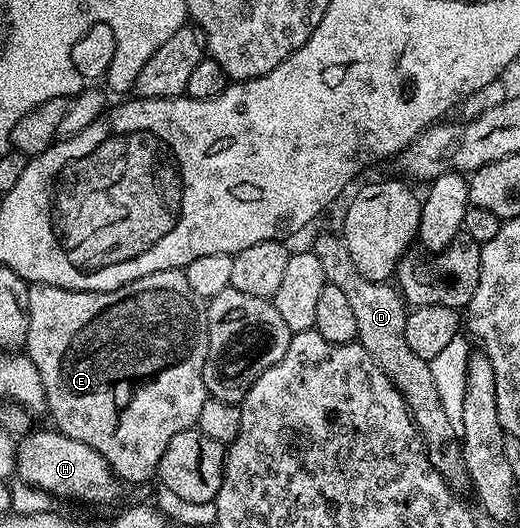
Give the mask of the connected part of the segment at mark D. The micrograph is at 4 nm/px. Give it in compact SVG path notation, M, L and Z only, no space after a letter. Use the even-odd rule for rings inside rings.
M337 233L320 235L312 243L312 249L324 268L327 283L340 288L340 292L344 292L344 297L350 301L352 312L356 315L358 345L365 348L372 360L376 360L384 376L388 376L388 380L392 380L394 387L401 392L406 410L418 428L431 464L446 478L451 490L462 492L462 489L467 489L470 477L462 459L460 438L456 427L444 412L444 404L440 404L440 392L436 392L436 380L432 380L432 368L427 359L416 356L416 352L408 348L408 340L404 336L408 303L402 297L401 289L394 287L393 290L389 281L368 280L368 276L364 276L360 268L352 264L352 252L348 252L346 241Z

